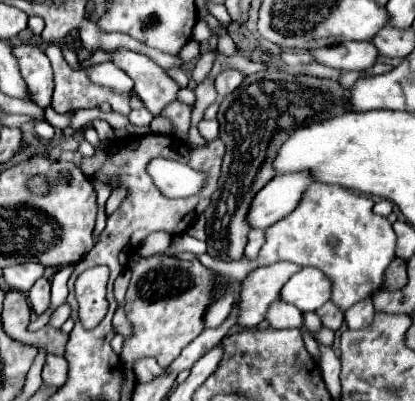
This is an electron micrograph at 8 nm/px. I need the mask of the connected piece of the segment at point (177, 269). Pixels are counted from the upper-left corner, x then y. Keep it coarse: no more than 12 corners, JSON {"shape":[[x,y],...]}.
{"shape":[[168,255],[130,263],[126,315],[168,367],[202,331],[214,271]]}

